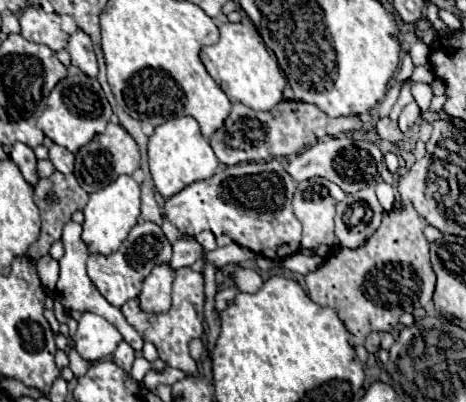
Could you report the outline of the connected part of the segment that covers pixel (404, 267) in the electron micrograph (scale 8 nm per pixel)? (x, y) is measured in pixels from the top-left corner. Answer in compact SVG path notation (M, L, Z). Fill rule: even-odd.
M405 208L405 212L401 214L387 212L377 232L363 246L355 250L337 248L319 270L305 276L309 298L319 306L329 306L337 312L337 316L351 334L351 346L363 344L365 336L373 330L391 332L399 324L399 316L403 312L425 308L431 302L435 290L435 272L429 262L429 242L423 236L425 228L425 220L421 220L421 216L417 216L417 212L413 212L411 208Z

